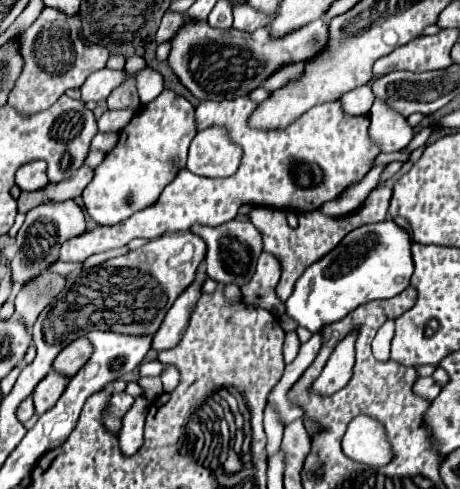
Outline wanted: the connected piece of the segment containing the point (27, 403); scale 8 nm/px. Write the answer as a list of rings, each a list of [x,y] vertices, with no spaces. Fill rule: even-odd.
[[[27,397],[21,405],[19,405],[19,409],[17,409],[17,419],[21,421],[21,423],[25,423],[27,419],[31,419],[33,417],[33,399],[31,397]]]

